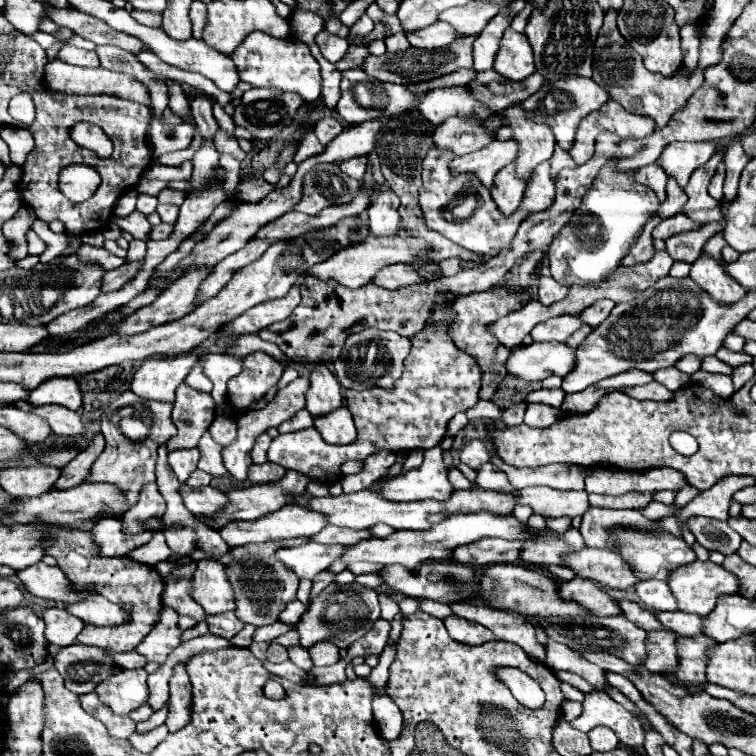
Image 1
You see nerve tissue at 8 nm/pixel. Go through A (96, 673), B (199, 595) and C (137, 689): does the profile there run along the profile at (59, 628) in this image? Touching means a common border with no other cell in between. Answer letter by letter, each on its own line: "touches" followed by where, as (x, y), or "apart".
A: touches (66, 646)
B: apart
C: apart

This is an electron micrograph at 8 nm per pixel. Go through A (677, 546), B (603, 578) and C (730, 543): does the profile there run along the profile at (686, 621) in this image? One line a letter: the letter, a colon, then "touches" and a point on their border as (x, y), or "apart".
A: apart
B: apart
C: apart

